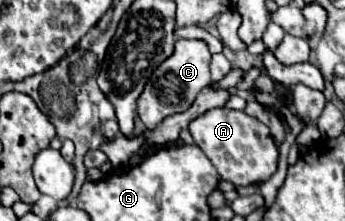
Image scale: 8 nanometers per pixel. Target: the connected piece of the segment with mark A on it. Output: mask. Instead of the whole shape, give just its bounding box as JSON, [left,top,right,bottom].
[189,108,279,186]

